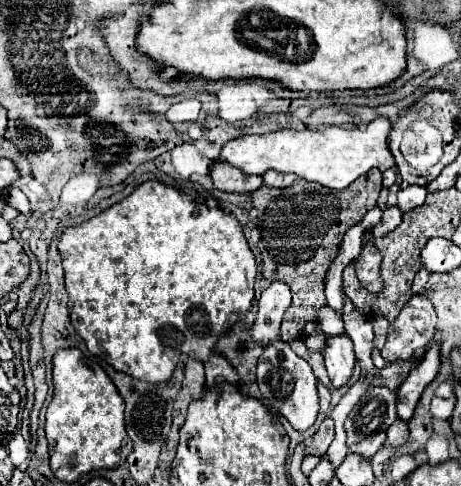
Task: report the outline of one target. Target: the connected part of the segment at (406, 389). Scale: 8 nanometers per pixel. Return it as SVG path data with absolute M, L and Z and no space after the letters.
M434 343L398 389L398 417L400 419L408 421L412 417L418 405L418 399L422 397L424 389L436 379L438 373L440 373L440 343Z

